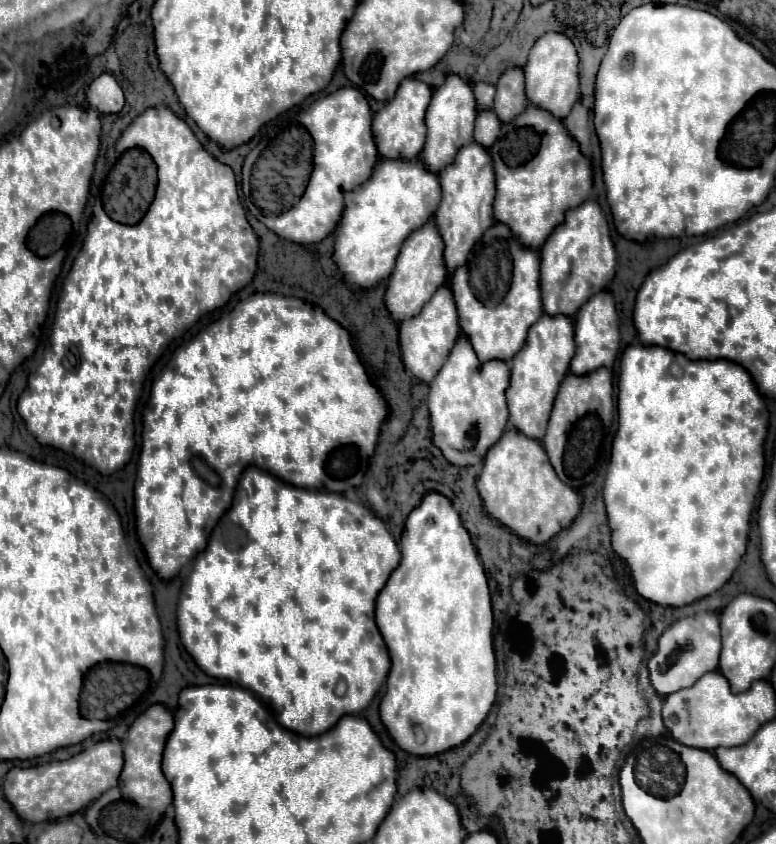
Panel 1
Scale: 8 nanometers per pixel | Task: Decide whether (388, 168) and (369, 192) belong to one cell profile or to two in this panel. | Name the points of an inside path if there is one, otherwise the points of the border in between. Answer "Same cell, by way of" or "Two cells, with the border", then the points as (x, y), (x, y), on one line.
Same cell, by way of (377, 181)

